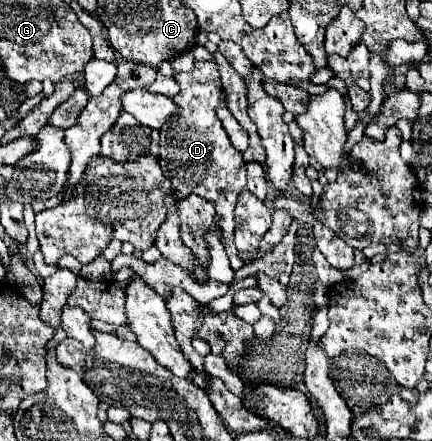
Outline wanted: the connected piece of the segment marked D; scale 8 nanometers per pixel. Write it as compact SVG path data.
M199 62L197 72L191 74L177 74L175 80L181 86L179 94L173 96L173 102L181 108L183 122L171 120L161 128L161 152L159 152L159 164L165 170L165 178L173 184L173 188L179 192L179 196L197 194L211 202L215 202L217 210L217 224L223 230L223 244L225 252L231 260L231 268L239 270L245 266L245 262L239 258L239 252L233 244L233 208L237 202L237 194L245 188L245 162L239 150L233 150L233 144L229 142L229 136L225 134L225 128L221 126L221 120L217 118L215 110L225 106L223 102L223 86L221 80L217 80L217 64L213 62Z

